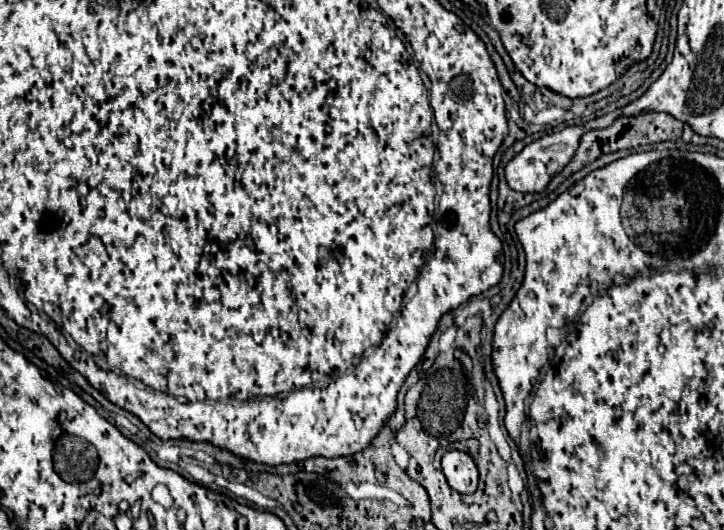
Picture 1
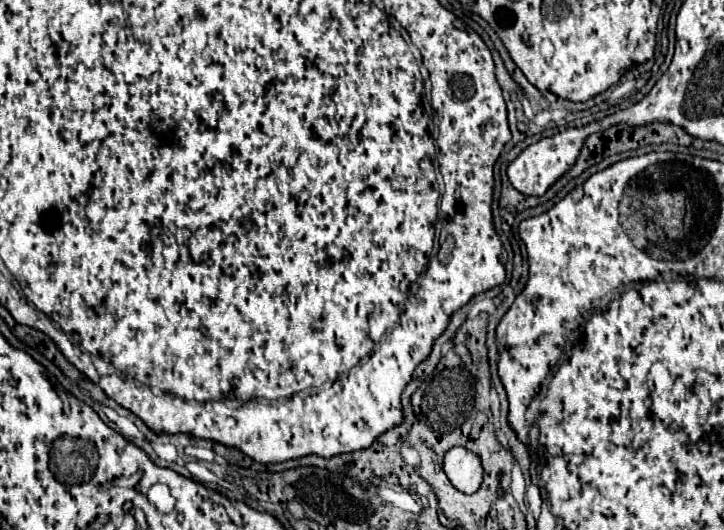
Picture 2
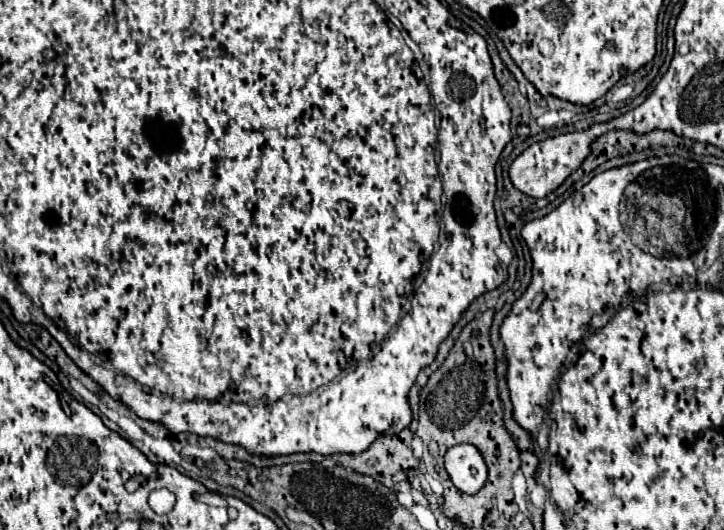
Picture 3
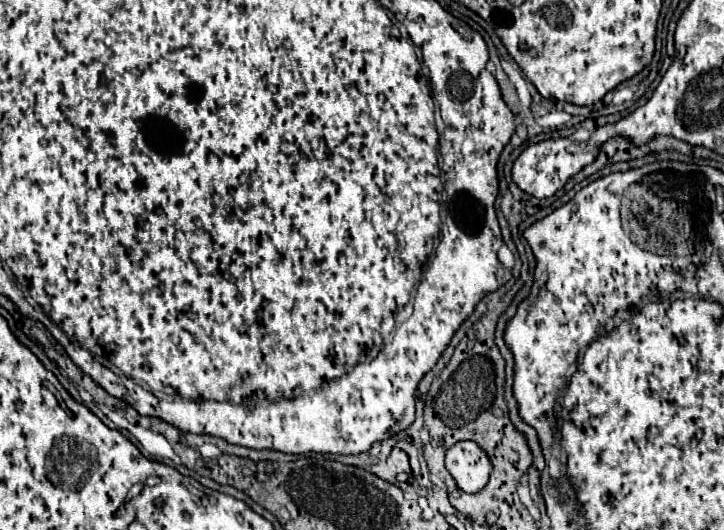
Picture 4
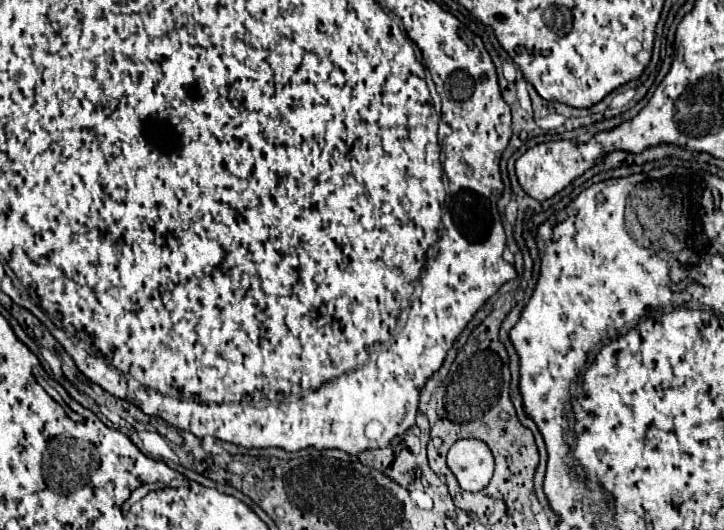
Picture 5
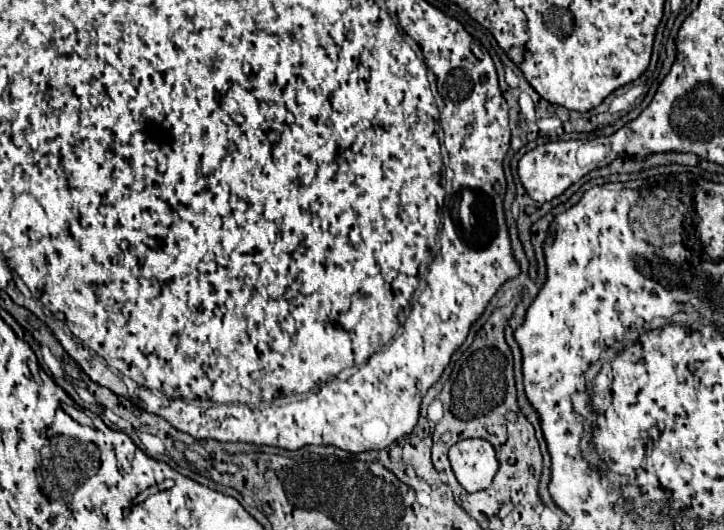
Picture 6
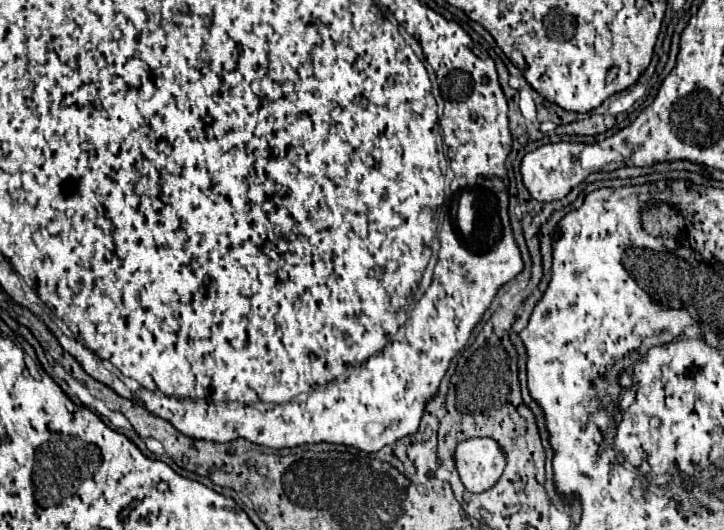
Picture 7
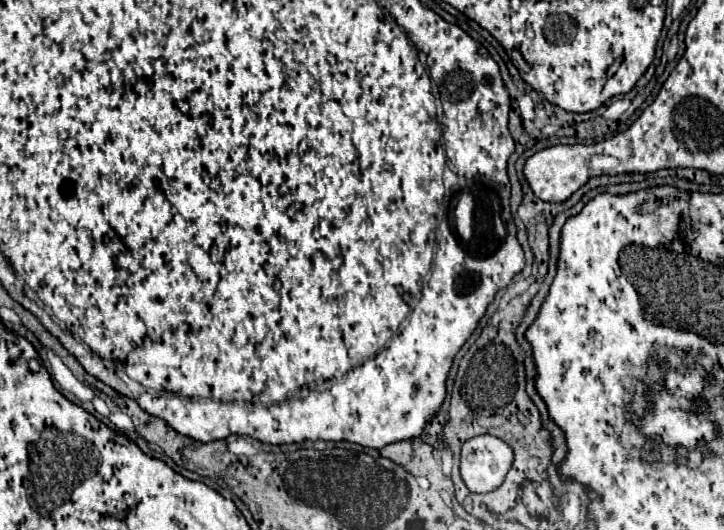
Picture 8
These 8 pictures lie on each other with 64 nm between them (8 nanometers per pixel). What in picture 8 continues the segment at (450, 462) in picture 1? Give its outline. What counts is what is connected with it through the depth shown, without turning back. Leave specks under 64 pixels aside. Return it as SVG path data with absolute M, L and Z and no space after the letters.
M492 434L470 438L462 446L462 480L470 492L492 492L504 482L512 460L514 452L504 440Z

